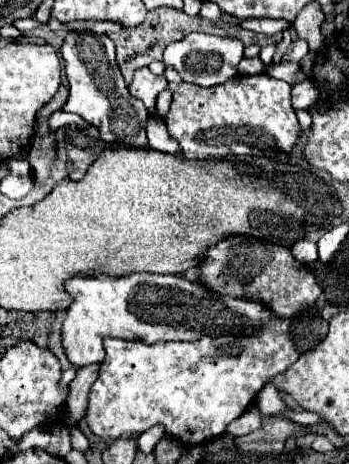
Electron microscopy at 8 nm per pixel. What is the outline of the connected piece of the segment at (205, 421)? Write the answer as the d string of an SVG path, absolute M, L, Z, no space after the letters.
M273 317L271 325L261 329L261 335L251 337L203 337L195 343L155 343L145 345L143 341L123 341L105 339L105 361L101 363L99 379L91 387L87 423L91 431L99 437L123 437L131 433L143 433L151 425L163 423L167 435L179 439L181 443L203 443L225 433L225 427L241 417L251 405L255 395L263 385L287 371L299 357L289 339L289 321Z

